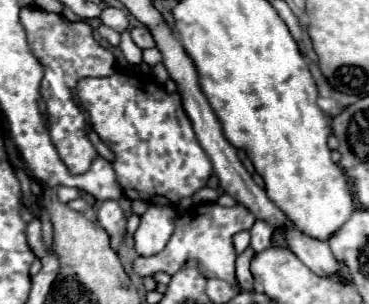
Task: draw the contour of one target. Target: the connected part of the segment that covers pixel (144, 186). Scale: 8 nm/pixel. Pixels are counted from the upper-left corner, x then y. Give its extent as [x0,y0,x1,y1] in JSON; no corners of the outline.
[77,71,213,205]

